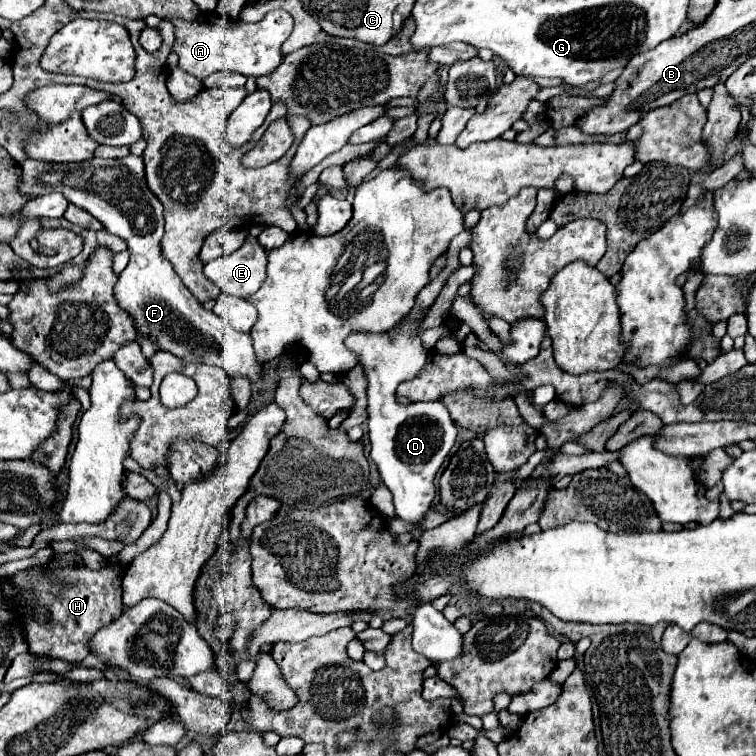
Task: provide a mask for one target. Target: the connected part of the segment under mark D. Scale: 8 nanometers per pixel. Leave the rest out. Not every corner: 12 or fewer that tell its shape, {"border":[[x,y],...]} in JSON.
{"border":[[420,321],[348,349],[368,377],[370,457],[418,523],[456,443],[440,403],[396,401],[426,363]]}

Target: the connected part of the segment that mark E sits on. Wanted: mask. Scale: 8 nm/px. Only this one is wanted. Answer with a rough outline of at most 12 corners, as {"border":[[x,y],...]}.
{"border":[[244,243],[204,265],[220,291],[246,299],[266,273],[266,251]]}

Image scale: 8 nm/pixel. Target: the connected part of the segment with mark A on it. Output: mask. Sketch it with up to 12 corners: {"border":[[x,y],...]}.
{"border":[[216,11],[174,25],[172,53],[198,79],[268,75],[292,17],[234,23]]}

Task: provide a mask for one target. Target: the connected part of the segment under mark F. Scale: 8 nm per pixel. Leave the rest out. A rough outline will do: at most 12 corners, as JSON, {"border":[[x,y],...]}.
{"border":[[140,157],[22,163],[126,241],[114,297],[182,363],[260,379],[250,333],[190,295],[162,257]]}

